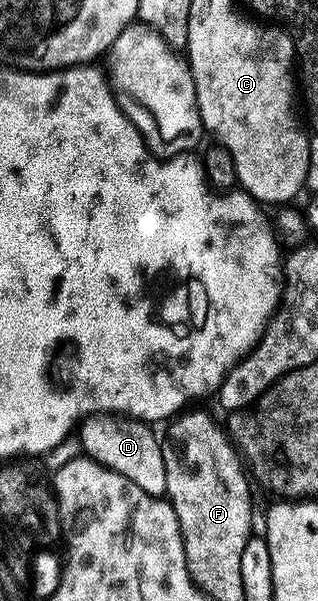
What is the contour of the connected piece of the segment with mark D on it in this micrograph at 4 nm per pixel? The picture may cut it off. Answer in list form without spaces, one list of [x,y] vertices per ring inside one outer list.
[[[101,414],[99,416],[89,416],[83,421],[78,428],[78,437],[80,436],[80,444],[83,455],[89,460],[96,460],[103,468],[114,470],[118,474],[122,474],[126,478],[130,478],[130,482],[134,482],[134,486],[142,486],[142,490],[146,490],[146,494],[151,496],[163,497],[166,493],[166,466],[162,462],[162,443],[161,437],[151,432],[149,425],[143,420],[133,420],[115,414]]]

